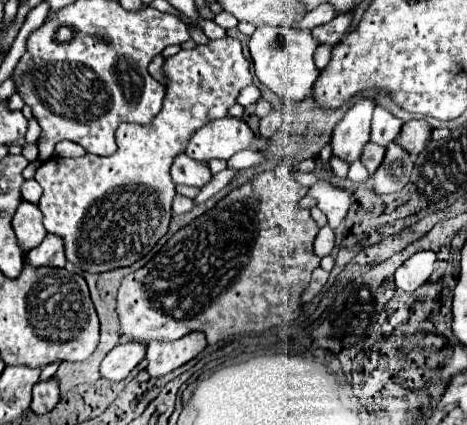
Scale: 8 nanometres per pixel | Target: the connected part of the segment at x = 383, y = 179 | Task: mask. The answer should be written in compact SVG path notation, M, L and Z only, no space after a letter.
M391 141L387 145L385 159L383 159L381 167L375 171L375 175L371 179L373 191L381 193L381 195L401 191L407 185L411 171L413 171L411 155L401 145Z

